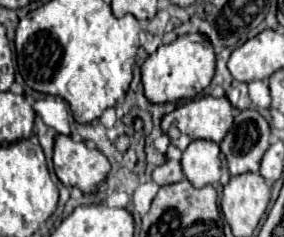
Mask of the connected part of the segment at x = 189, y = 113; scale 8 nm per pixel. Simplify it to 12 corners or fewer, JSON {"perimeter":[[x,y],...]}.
{"perimeter":[[226,96],[190,100],[170,116],[180,150],[220,142],[232,126]]}

